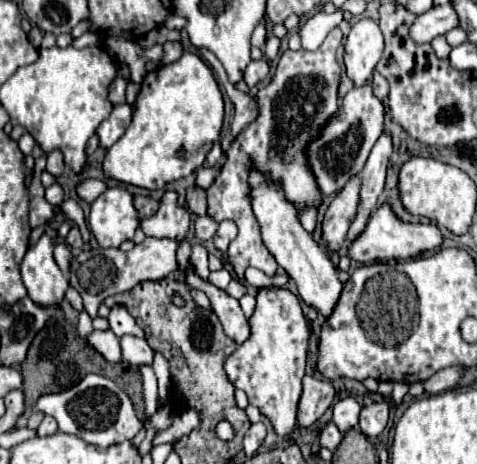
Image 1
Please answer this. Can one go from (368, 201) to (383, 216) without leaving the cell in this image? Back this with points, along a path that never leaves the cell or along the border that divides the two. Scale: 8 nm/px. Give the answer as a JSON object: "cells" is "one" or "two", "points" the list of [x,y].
{"cells":"two","points":[[348,241],[355,240],[363,232],[371,212],[376,210],[377,207]]}

